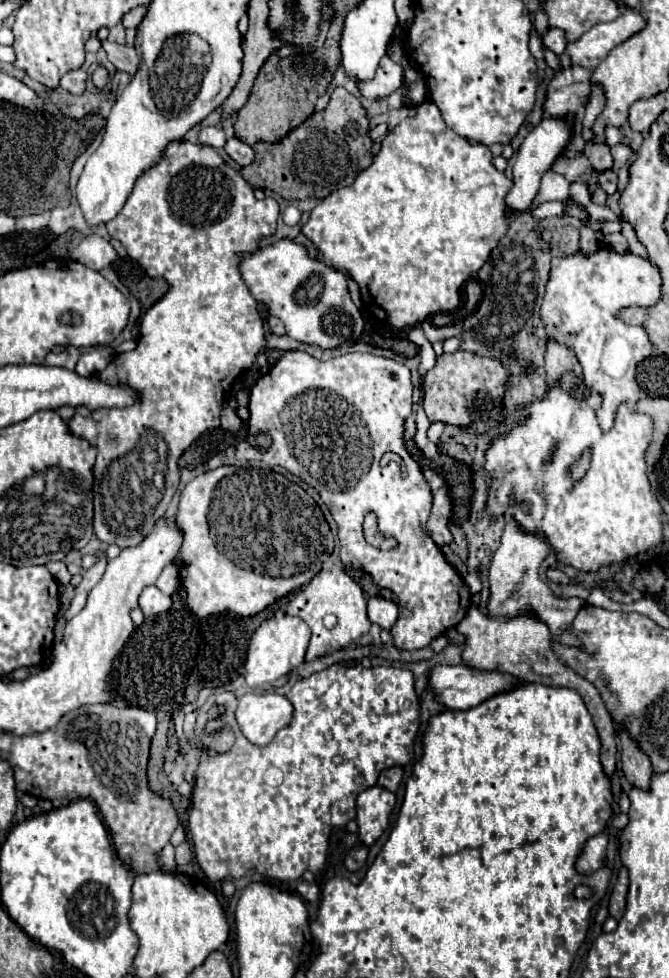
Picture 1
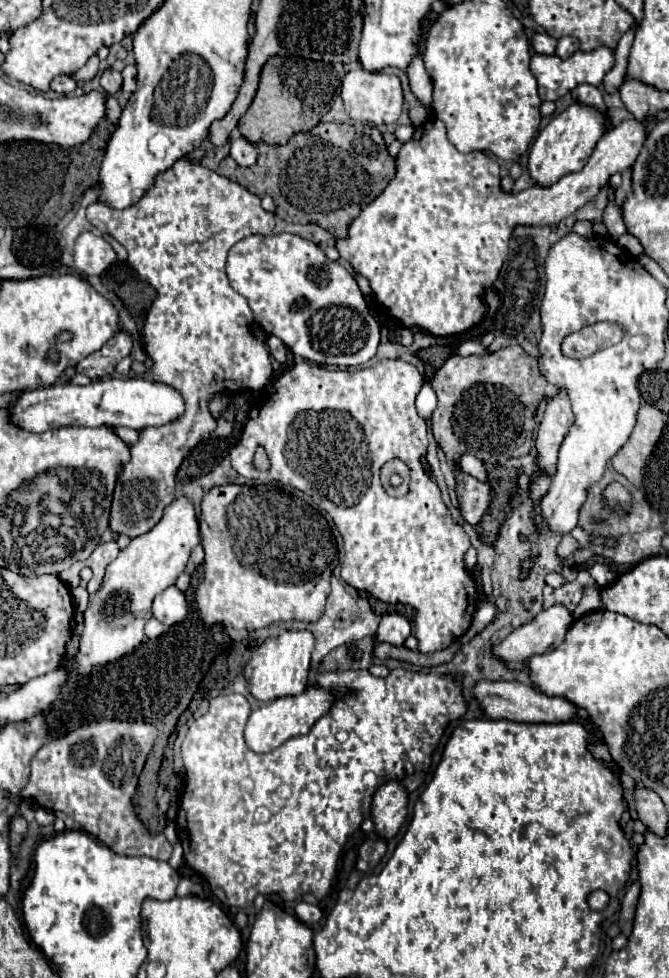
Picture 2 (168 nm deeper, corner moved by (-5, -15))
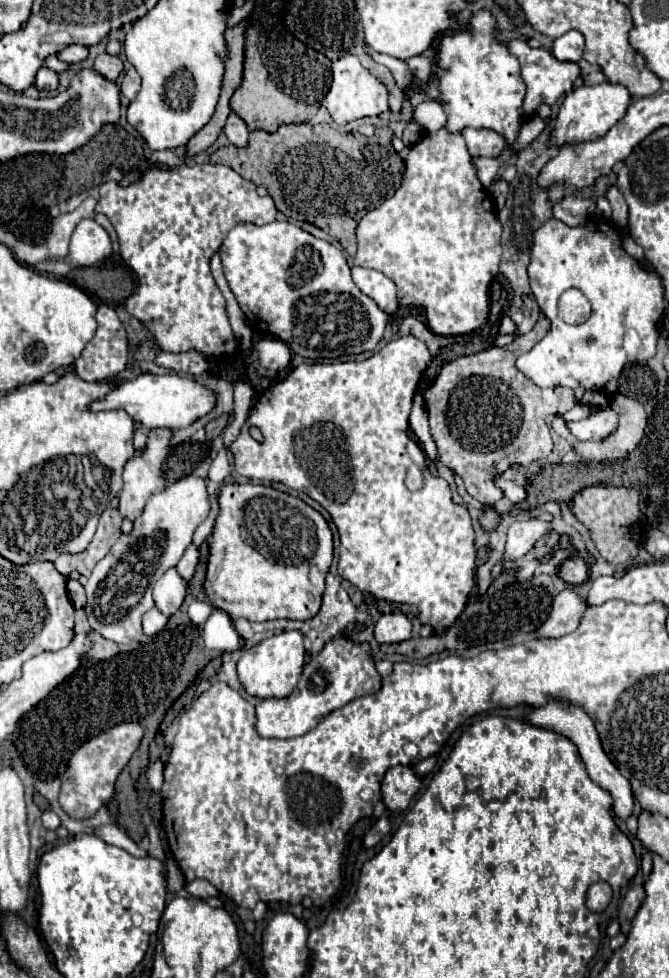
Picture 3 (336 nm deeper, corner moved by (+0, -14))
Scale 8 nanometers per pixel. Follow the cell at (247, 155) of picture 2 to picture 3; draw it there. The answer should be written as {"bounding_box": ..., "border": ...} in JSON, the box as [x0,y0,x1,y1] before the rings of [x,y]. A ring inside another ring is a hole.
{"bounding_box":[224,113,250,147],"border":[[[230,113],[226,127],[224,127],[224,133],[226,133],[230,145],[234,145],[234,147],[246,147],[248,145],[250,131],[248,131],[246,123],[236,113]]]}

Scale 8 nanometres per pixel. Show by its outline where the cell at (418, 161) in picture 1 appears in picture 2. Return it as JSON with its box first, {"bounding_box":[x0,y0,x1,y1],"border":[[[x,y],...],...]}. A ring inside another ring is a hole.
{"bounding_box":[337,118,649,336],"border":[[[429,118],[417,128],[413,138],[403,144],[397,156],[397,174],[385,192],[361,210],[361,216],[349,226],[349,238],[337,240],[337,250],[357,272],[369,278],[377,302],[387,314],[407,328],[421,328],[433,336],[453,336],[475,326],[487,312],[483,294],[497,280],[507,258],[511,232],[517,224],[557,224],[577,208],[591,202],[611,174],[625,172],[633,166],[643,148],[649,120],[623,120],[605,132],[583,170],[565,174],[551,186],[531,186],[517,194],[501,190],[499,166],[485,152],[459,152],[447,138],[445,124]]]}

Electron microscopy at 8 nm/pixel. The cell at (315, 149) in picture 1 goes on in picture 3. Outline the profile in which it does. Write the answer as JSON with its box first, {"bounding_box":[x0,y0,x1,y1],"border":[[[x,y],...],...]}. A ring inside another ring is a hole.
{"bounding_box":[210,123,404,255],"border":[[[292,123],[282,125],[276,133],[252,131],[244,149],[220,147],[210,155],[210,163],[226,165],[254,185],[264,185],[280,213],[320,227],[354,255],[358,221],[400,187],[404,161],[394,151],[390,137],[390,129],[378,129],[374,137],[364,137],[340,133],[326,123]]]}

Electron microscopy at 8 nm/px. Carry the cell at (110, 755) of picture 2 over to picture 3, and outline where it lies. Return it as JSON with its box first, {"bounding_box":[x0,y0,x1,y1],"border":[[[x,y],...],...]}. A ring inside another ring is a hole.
{"bounding_box":[60,723,144,819],"border":[[[120,723],[88,741],[84,741],[68,759],[66,773],[62,773],[60,805],[72,819],[88,819],[96,815],[102,805],[108,805],[114,795],[114,783],[122,769],[128,765],[130,757],[138,749],[144,737],[144,727],[140,723]]]}

